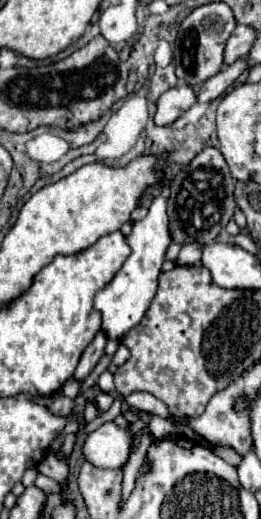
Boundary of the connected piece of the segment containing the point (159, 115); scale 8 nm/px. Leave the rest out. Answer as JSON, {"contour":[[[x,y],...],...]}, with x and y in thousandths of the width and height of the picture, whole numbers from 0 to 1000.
{"contour":[[[724,164],[663,168],[640,179],[625,179],[602,195],[602,218],[594,218],[594,241],[655,241],[678,225],[693,225],[739,198],[747,198],[747,175]]]}

